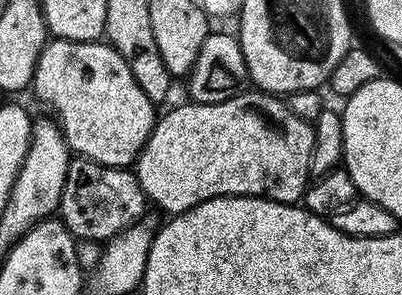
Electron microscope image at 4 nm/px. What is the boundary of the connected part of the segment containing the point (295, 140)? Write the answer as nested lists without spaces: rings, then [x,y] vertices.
[[[245,89],[240,94],[217,103],[184,101],[181,107],[176,107],[173,111],[166,112],[165,115],[163,112],[157,118],[156,128],[150,133],[146,145],[136,157],[134,174],[137,181],[142,185],[145,200],[149,204],[157,203],[162,210],[168,211],[167,214],[169,216],[180,215],[183,211],[194,209],[194,205],[202,205],[202,201],[210,201],[227,195],[253,195],[255,199],[269,199],[270,201],[296,205],[303,200],[312,175],[312,154],[314,153],[314,133],[312,128],[313,124],[300,116],[296,116],[283,98],[270,95],[268,92],[259,89]]]

